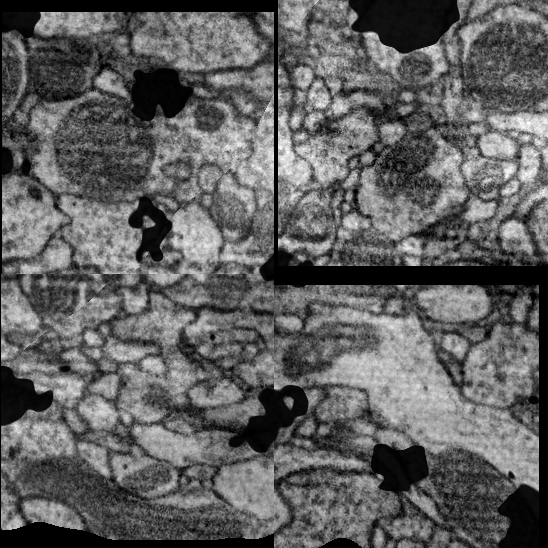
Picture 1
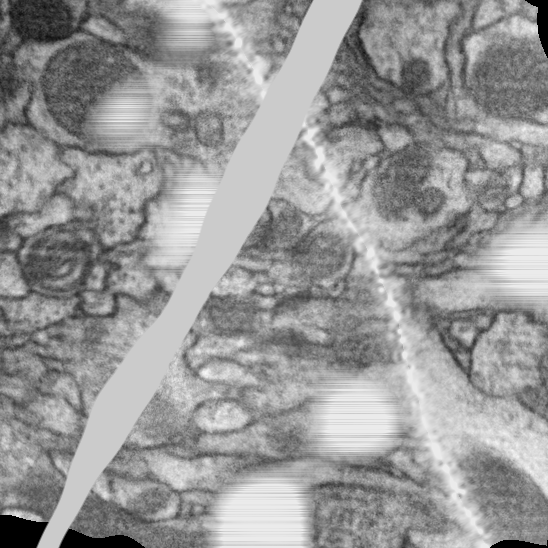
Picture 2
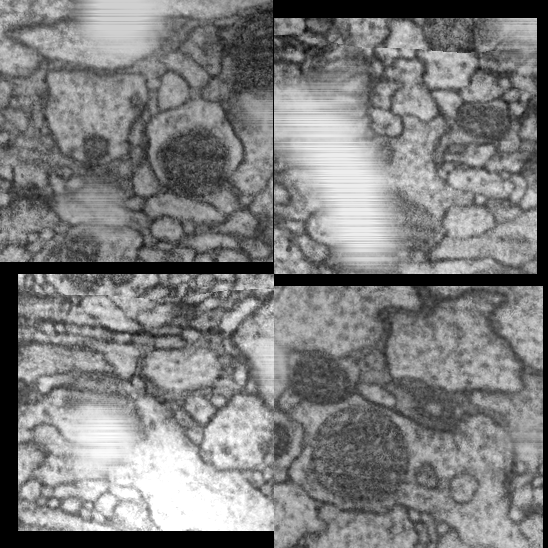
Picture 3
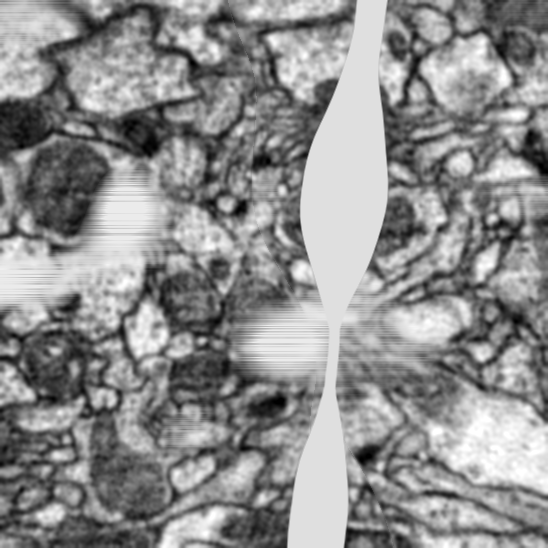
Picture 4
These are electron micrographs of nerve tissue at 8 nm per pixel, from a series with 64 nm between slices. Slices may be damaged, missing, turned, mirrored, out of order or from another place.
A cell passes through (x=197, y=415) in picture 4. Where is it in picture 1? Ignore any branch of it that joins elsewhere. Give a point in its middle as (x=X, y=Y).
(x=409, y=390)

